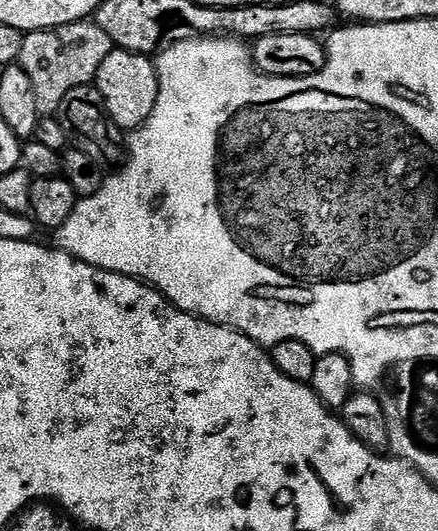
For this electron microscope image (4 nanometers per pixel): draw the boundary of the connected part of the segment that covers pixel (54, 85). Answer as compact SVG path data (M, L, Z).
M90 18L25 33L17 67L22 68L32 82L39 113L57 113L60 102L64 102L71 90L93 85L100 66L104 66L104 58L108 58L115 48L112 38L108 38L108 34L104 34L104 30L100 30L100 26Z

